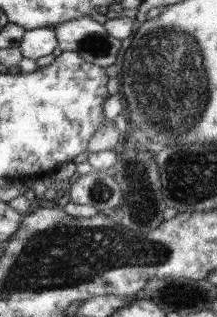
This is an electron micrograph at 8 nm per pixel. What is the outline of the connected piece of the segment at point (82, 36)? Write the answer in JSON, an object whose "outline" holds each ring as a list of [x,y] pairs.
{"outline":[[[79,17],[54,27],[59,49],[77,52],[87,63],[108,67],[117,63],[123,40],[107,33],[104,25],[91,17]]]}

